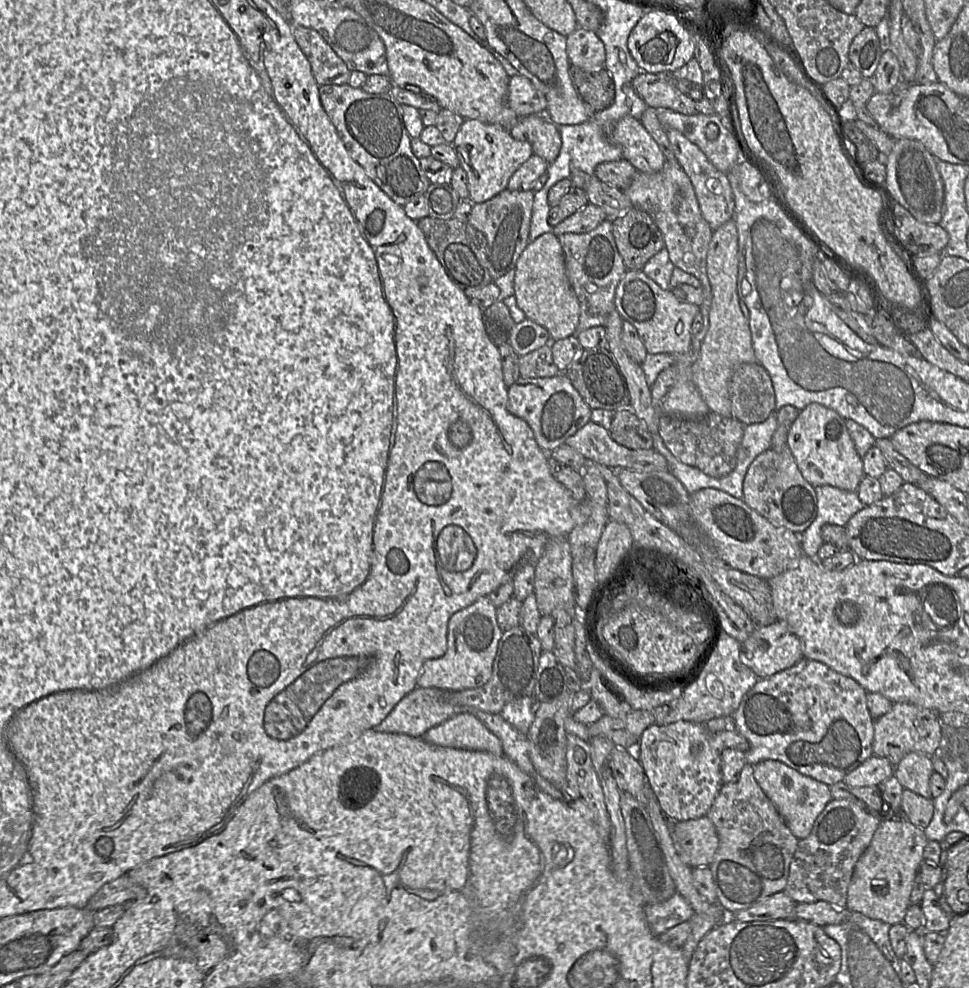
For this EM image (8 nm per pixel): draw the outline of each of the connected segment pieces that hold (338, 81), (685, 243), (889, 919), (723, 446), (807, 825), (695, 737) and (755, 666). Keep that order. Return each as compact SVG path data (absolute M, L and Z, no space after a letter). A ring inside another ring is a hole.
M292 25L292 32L319 86L343 85L348 82L351 71L316 30Z
M666 161L656 173L638 172L630 185L621 189L630 199L633 207L647 212L661 231L665 249L675 267L695 276L702 285L703 302L699 306L703 316L701 330L692 336L693 362L698 356L703 340L709 330L709 312L712 289L707 275L707 253L713 230L702 215L695 190L678 161Z
M882 819L869 846L855 864L847 891L846 909L890 925L903 923L927 843L923 829L908 819Z
M713 412L697 419L660 414L657 431L665 447L675 458L715 478L724 477L734 470L743 433L744 425L741 422Z
M763 760L754 765L754 778L775 805L791 833L799 840L806 838L818 815L832 799L830 786L805 776L778 760Z
M681 720L668 725L653 724L640 736L635 754L662 812L671 822L706 815L723 785L721 752L711 747L711 735L705 724Z
M781 620L756 627L741 645L742 662L759 678L788 669L803 658L801 640Z

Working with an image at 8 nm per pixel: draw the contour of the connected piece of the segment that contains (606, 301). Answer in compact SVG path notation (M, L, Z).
M604 220L587 233L557 237L564 252L566 275L579 302L579 322L574 335L591 327L605 326L609 314L616 310L615 291L627 271L615 244L612 220Z

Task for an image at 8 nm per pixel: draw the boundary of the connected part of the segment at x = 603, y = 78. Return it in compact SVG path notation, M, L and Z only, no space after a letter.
M571 65L569 72L578 94L594 112L612 105L615 86L611 75L604 67L595 71L585 71Z

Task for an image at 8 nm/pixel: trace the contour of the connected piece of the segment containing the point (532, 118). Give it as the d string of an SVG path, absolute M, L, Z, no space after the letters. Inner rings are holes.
M528 115L520 118L510 129L511 136L519 141L527 141L533 153L548 164L554 162L561 149L561 135L558 126L542 115Z

